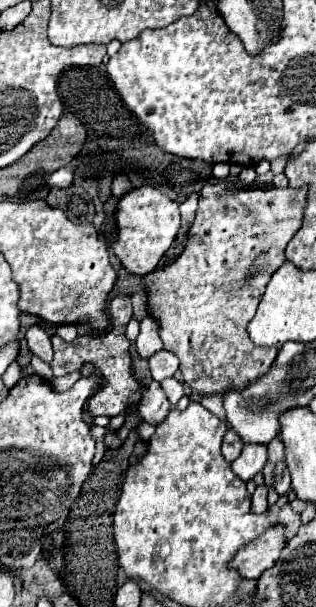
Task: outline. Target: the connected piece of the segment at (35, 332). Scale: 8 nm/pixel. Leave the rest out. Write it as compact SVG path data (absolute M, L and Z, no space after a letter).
M30 326L28 328L26 342L28 342L28 348L30 348L30 352L34 356L38 356L38 358L42 358L44 362L50 364L50 360L54 358L52 344L50 344L50 336L40 326Z

